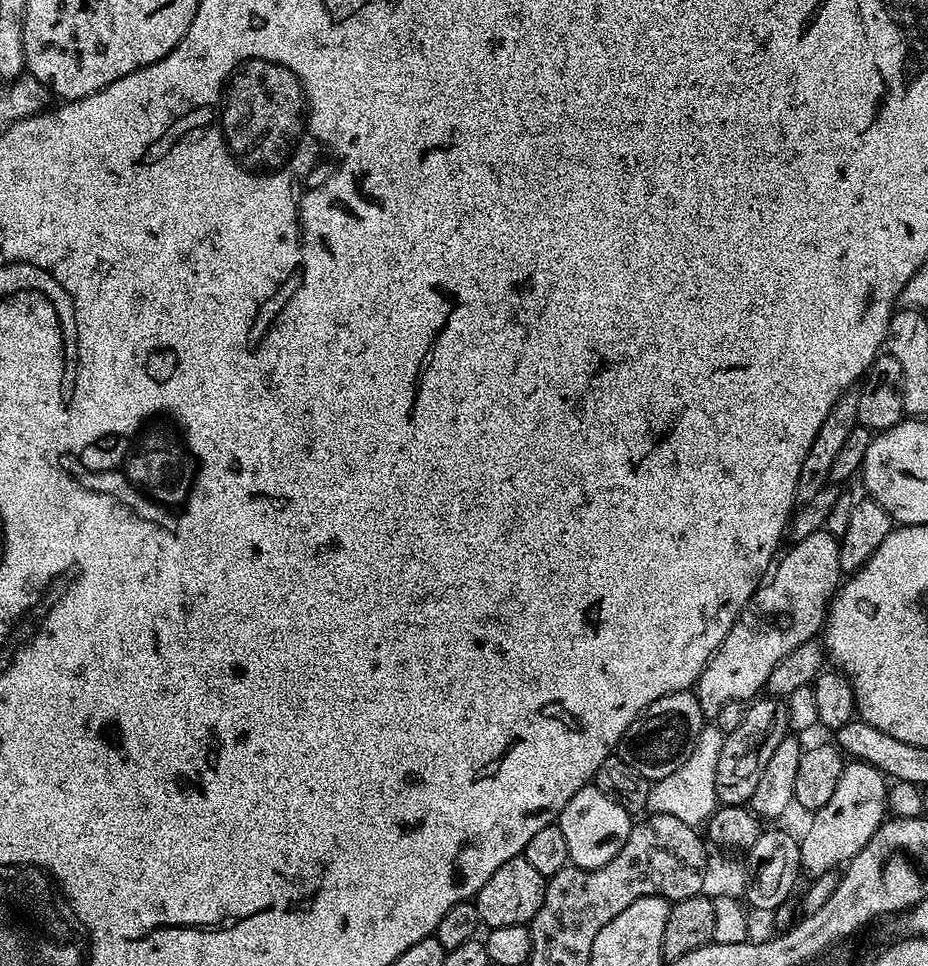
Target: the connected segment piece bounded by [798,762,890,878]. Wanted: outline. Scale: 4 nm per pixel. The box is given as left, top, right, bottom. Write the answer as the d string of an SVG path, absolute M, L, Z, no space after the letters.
M849 763L842 770L842 778L838 778L838 786L826 806L815 809L811 813L812 821L799 837L800 862L805 873L815 878L827 872L847 865L855 858L858 850L874 838L874 834L886 819L888 812L888 790L890 784L884 773L872 768L869 764Z

